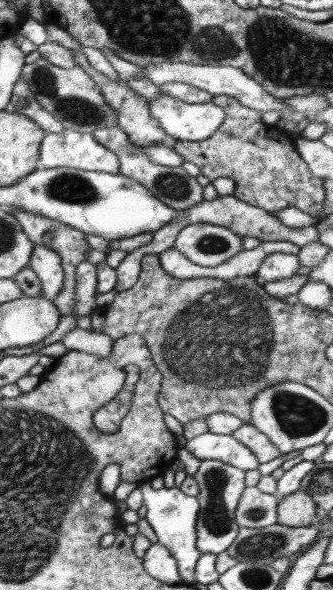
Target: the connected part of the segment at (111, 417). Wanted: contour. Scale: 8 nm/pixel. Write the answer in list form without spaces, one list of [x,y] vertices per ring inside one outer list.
[[[134,364],[125,366],[124,385],[117,393],[115,398],[112,398],[107,404],[104,404],[93,415],[95,428],[98,428],[103,433],[114,434],[119,430],[123,417],[129,412],[132,405],[136,382],[139,380],[139,367]]]

